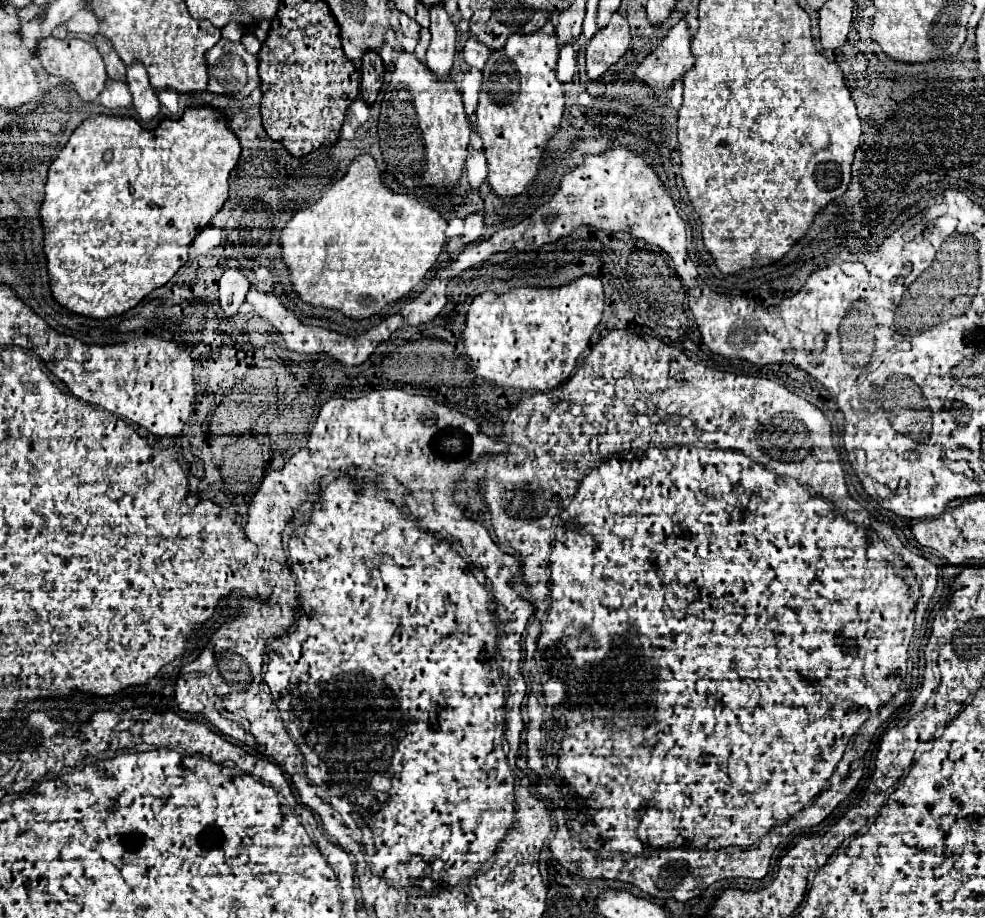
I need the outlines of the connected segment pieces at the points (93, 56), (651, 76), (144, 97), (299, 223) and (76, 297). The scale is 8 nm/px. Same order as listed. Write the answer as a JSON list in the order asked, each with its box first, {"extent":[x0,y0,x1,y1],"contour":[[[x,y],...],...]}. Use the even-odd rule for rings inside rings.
[{"extent":[36,37,108,101],"contour":[[[46,37],[46,39],[40,41],[36,55],[38,55],[42,67],[48,73],[52,73],[56,77],[62,77],[62,79],[66,79],[70,83],[74,83],[78,95],[84,101],[96,101],[96,97],[102,93],[104,81],[108,79],[108,75],[106,75],[104,63],[102,63],[102,55],[88,41],[84,41],[80,37],[66,37],[66,39]]]},{"extent":[634,17,692,93],"contour":[[[680,17],[680,23],[668,31],[656,51],[644,57],[634,73],[640,81],[656,87],[656,93],[660,93],[664,87],[682,79],[682,75],[692,67],[692,61],[690,29],[686,17]]]},{"extent":[126,61,160,121],"contour":[[[134,61],[132,65],[126,67],[126,81],[128,81],[134,109],[138,111],[138,115],[144,121],[150,121],[152,117],[156,117],[160,111],[160,101],[152,89],[148,75],[146,75],[146,69],[140,61]]]},{"extent":[282,153,448,319],"contour":[[[362,153],[352,159],[346,175],[334,183],[314,205],[300,209],[288,223],[288,245],[282,243],[282,259],[290,267],[290,283],[302,301],[318,307],[338,309],[352,319],[378,313],[384,305],[408,295],[432,269],[446,245],[448,221],[428,197],[396,191],[382,179],[376,159]]]},{"extent":[40,105,242,319],"contour":[[[208,105],[186,107],[186,111],[180,119],[164,117],[152,131],[144,129],[140,123],[136,123],[136,119],[124,117],[124,115],[92,115],[90,119],[86,119],[70,135],[70,139],[64,145],[64,149],[60,151],[58,159],[50,165],[48,181],[46,181],[46,195],[40,205],[40,219],[44,223],[44,253],[48,259],[48,275],[50,275],[50,285],[52,285],[50,289],[52,289],[54,299],[62,307],[66,307],[78,315],[86,315],[92,319],[106,319],[106,317],[120,315],[120,313],[132,309],[136,303],[140,303],[140,299],[144,299],[156,287],[168,283],[174,277],[174,273],[188,261],[188,247],[194,241],[194,237],[210,223],[210,219],[226,203],[228,191],[230,191],[228,179],[240,159],[240,151],[242,151],[240,141],[234,135],[234,131],[228,127],[228,117],[224,115],[224,111],[220,111],[216,107],[208,107]]]}]

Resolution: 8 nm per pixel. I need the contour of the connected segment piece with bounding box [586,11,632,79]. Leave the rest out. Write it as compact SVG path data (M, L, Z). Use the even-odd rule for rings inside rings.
M618 11L610 23L590 39L586 47L586 73L590 79L600 79L612 63L616 63L630 49L630 27Z

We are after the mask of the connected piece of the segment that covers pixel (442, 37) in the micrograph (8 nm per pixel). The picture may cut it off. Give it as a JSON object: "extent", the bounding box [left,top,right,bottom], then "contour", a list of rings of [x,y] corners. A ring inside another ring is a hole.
{"extent":[426,3,456,77],"contour":[[[438,3],[430,9],[430,21],[432,41],[426,53],[426,65],[432,67],[438,77],[446,77],[456,55],[456,25],[448,15],[444,3]]]}

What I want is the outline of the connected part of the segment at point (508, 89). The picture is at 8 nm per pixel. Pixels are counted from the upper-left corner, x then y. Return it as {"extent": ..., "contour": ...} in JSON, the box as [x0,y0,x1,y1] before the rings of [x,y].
{"extent":[476,21,564,197],"contour":[[[552,21],[530,35],[508,37],[502,49],[494,49],[484,67],[484,81],[476,109],[476,129],[486,149],[488,183],[500,197],[526,191],[538,173],[546,141],[556,133],[564,109],[562,83],[556,77],[558,37]]]}

